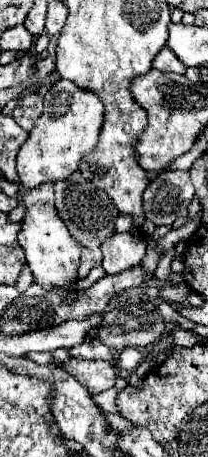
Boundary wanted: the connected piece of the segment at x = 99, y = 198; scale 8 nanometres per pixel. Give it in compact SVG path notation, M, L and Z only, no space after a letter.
M75 171L71 177L67 177L65 181L55 181L55 207L63 219L63 223L67 225L71 237L75 241L79 241L83 245L83 255L81 255L81 263L79 263L79 279L87 277L87 273L101 265L101 241L111 237L115 233L115 219L119 217L117 207L113 205L113 201L109 201L109 197L97 189L89 179L85 179L81 175L81 171Z

